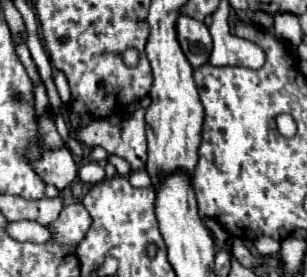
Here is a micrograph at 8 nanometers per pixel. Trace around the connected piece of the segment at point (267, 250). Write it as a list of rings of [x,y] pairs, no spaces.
[[[257,237],[257,239],[255,239],[255,247],[257,247],[257,251],[259,251],[261,255],[271,257],[271,255],[277,255],[277,253],[279,253],[281,243],[275,241],[275,239],[271,239],[271,237]]]

